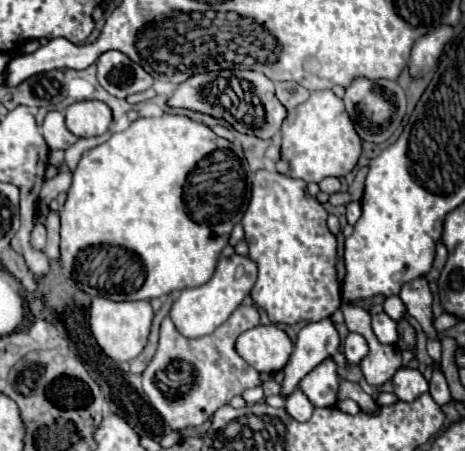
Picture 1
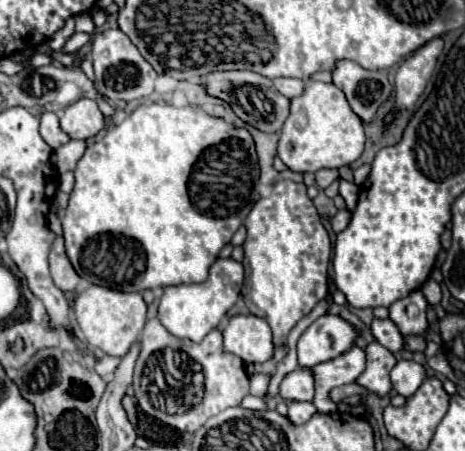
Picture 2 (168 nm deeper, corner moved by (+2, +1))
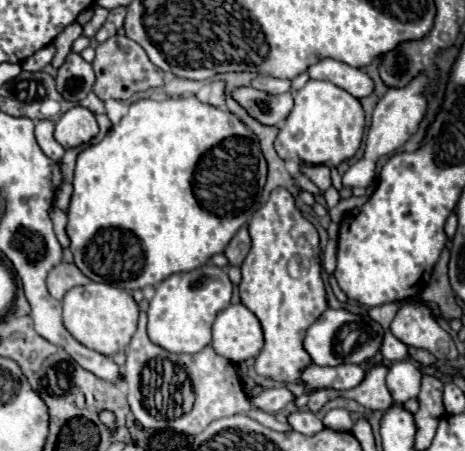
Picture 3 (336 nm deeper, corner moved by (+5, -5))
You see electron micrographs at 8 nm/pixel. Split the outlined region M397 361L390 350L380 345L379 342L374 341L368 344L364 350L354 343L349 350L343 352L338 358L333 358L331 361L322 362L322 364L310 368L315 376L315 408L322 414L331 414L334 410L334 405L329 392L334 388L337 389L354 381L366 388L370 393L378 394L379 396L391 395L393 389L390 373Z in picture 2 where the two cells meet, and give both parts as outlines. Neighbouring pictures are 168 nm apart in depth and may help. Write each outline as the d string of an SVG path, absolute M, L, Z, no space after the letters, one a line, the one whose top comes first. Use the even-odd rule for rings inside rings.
M377 341L368 344L364 350L366 367L356 382L370 393L379 396L391 395L393 389L390 373L398 361L395 355Z
M354 343L338 358L310 368L315 376L314 405L318 412L332 413L334 405L329 392L356 381L365 370L365 357L365 350Z

